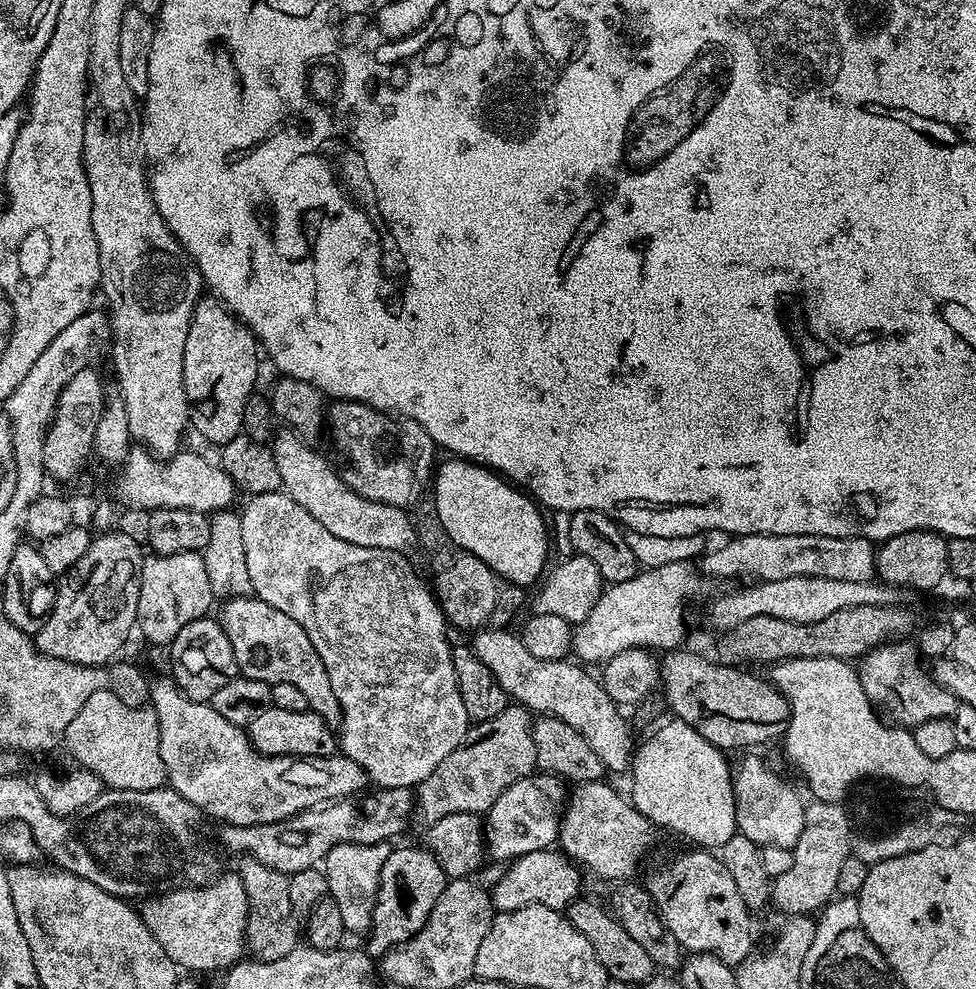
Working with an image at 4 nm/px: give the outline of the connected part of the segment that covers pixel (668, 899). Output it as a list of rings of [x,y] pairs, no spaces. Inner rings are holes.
[[[690,850],[681,856],[676,856],[661,872],[653,874],[646,880],[646,887],[654,898],[657,910],[660,912],[668,936],[673,936],[682,949],[689,953],[705,952],[718,957],[729,966],[739,966],[749,956],[753,955],[752,948],[752,916],[753,913],[742,902],[738,894],[738,886],[734,886],[734,878],[730,878],[730,870],[722,866],[719,855],[708,850]]]

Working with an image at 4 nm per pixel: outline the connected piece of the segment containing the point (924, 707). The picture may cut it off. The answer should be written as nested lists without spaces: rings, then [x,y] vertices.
[[[885,642],[859,657],[858,675],[862,690],[872,697],[873,705],[888,711],[897,725],[915,726],[927,720],[946,720],[956,715],[956,697],[941,688],[925,669],[923,672],[920,662],[922,656],[912,642]]]

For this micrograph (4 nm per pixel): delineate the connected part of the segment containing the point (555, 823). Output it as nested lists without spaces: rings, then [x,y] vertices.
[[[536,774],[514,782],[502,790],[502,798],[490,806],[483,817],[484,846],[489,857],[503,862],[517,860],[522,854],[552,848],[560,835],[560,818],[566,803],[565,785],[558,776]]]

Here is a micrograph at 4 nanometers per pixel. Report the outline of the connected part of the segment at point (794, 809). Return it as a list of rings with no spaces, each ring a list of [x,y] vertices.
[[[748,754],[744,761],[734,768],[732,777],[732,793],[736,803],[736,827],[739,835],[750,838],[750,842],[761,846],[786,846],[791,848],[798,842],[798,838],[804,829],[804,809],[805,801],[800,801],[800,796],[775,772],[774,769],[768,768],[768,764],[758,757]]]

